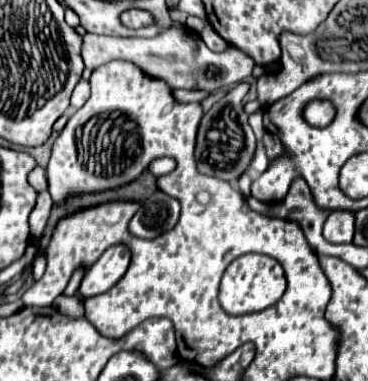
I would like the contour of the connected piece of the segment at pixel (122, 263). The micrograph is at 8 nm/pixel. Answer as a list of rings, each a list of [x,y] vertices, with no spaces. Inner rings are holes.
[[[114,245],[108,251],[102,253],[102,257],[92,265],[92,269],[84,275],[82,285],[80,285],[80,295],[84,299],[100,295],[108,291],[112,285],[116,285],[122,275],[126,273],[130,263],[130,251],[124,245]],[[96,283],[96,285],[90,285]]]

